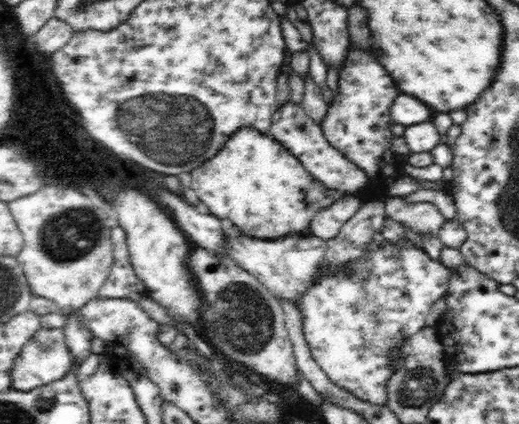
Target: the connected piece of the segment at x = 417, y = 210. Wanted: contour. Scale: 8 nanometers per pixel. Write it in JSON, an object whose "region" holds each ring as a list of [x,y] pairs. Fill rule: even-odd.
{"region":[[[386,199],[385,210],[388,218],[395,219],[400,224],[406,225],[413,232],[432,234],[438,237],[446,218],[430,202],[411,203],[405,200]]]}

